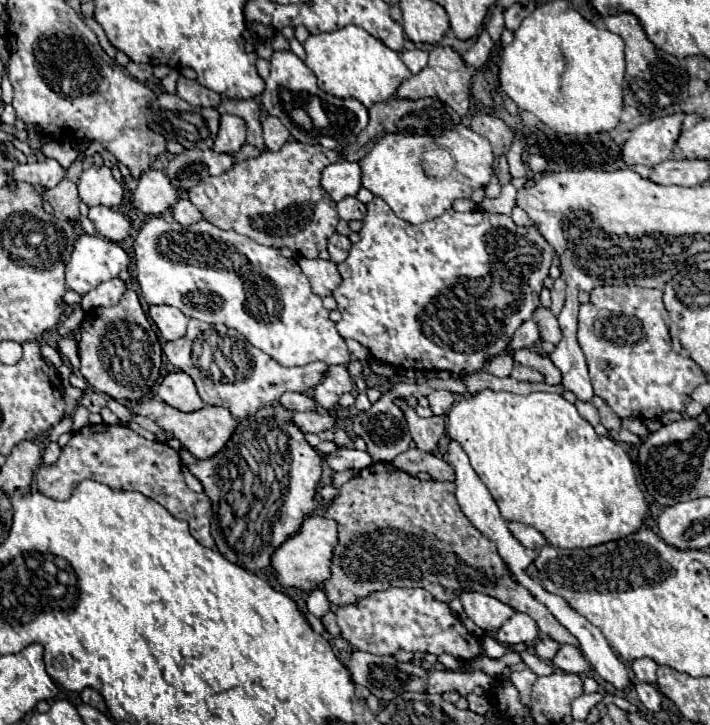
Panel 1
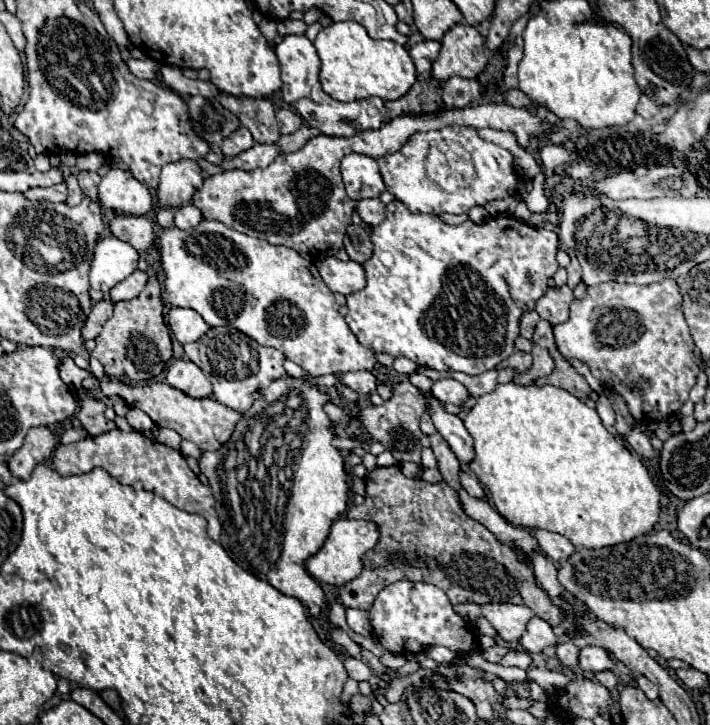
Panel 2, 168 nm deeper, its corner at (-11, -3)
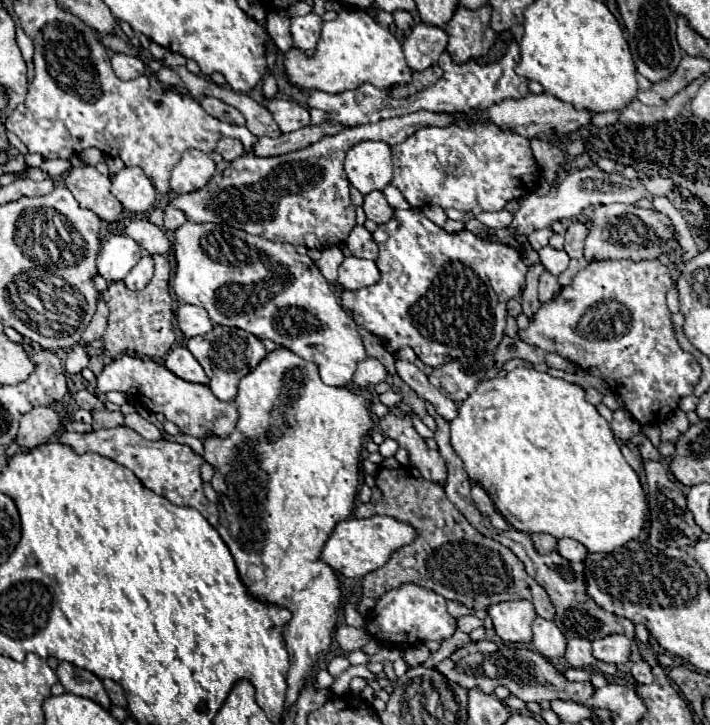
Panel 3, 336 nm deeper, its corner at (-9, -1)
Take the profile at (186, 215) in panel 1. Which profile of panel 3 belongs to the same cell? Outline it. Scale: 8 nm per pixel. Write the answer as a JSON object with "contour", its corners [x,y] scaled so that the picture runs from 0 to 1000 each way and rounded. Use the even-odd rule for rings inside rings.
{"contour":[[[234,286],[231,288],[231,313],[237,319],[245,319],[259,308],[262,308],[262,297],[254,288],[245,288],[245,286]]]}

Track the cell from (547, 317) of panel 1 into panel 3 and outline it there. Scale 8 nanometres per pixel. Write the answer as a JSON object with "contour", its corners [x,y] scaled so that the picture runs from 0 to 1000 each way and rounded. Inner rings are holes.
{"contour":[[[766,374],[761,379],[761,388],[758,388],[758,410],[761,415],[775,415],[775,410],[780,410],[780,404],[786,404],[789,393],[783,388],[783,382],[775,377],[775,374]]]}

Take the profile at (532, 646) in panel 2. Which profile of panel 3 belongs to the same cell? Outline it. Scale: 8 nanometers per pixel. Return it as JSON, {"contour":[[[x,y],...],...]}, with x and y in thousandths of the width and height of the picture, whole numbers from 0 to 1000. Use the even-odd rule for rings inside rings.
{"contour":[[[755,851],[752,862],[749,862],[749,870],[752,870],[749,890],[769,909],[783,909],[783,906],[794,903],[797,876],[783,865],[780,857],[769,857],[763,851]]]}

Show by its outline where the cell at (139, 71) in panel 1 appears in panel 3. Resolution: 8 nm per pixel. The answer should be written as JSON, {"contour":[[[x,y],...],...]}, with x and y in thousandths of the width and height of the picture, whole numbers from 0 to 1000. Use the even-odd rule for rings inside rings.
{"contour":[[[161,73],[155,87],[158,87],[163,106],[169,106],[169,109],[192,109],[192,106],[203,103],[203,98],[206,98],[206,90],[197,79],[183,79],[175,73]]]}

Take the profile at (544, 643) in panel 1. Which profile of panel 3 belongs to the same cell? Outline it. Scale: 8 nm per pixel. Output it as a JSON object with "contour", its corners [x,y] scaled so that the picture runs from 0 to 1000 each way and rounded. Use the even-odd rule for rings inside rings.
{"contour":[[[803,881],[797,909],[806,920],[817,923],[834,923],[839,917],[839,909],[834,903],[834,887],[828,881]]]}

